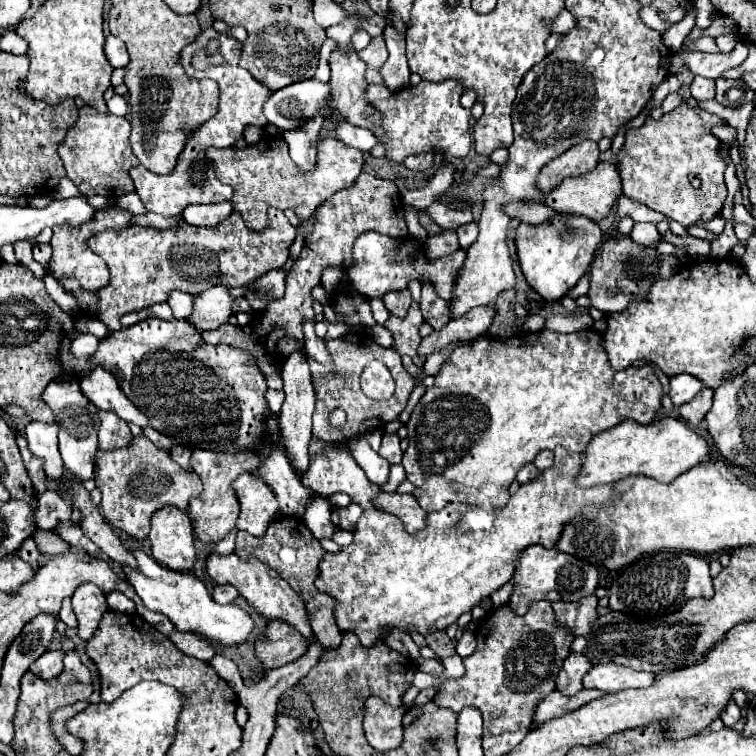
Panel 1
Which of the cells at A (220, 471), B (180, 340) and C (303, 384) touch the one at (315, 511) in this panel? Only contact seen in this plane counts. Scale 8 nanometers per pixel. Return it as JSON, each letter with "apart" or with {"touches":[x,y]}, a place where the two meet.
{"A":"apart","B":{"touches":[305,506]},"C":"apart"}

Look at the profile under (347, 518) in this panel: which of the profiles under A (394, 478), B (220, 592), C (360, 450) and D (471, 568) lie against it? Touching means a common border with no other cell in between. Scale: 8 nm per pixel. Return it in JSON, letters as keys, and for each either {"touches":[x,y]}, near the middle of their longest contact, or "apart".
{"A":"apart","B":"apart","C":"apart","D":{"touches":[361,513]}}

